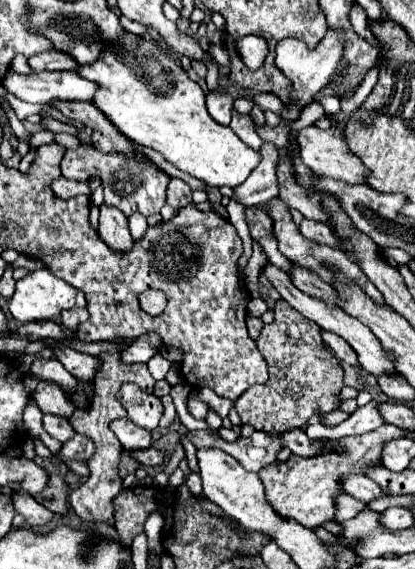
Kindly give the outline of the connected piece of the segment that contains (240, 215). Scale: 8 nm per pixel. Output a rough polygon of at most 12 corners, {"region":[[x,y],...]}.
{"region":[[230,200],[228,220],[244,242],[244,250],[252,250],[246,206]]}

